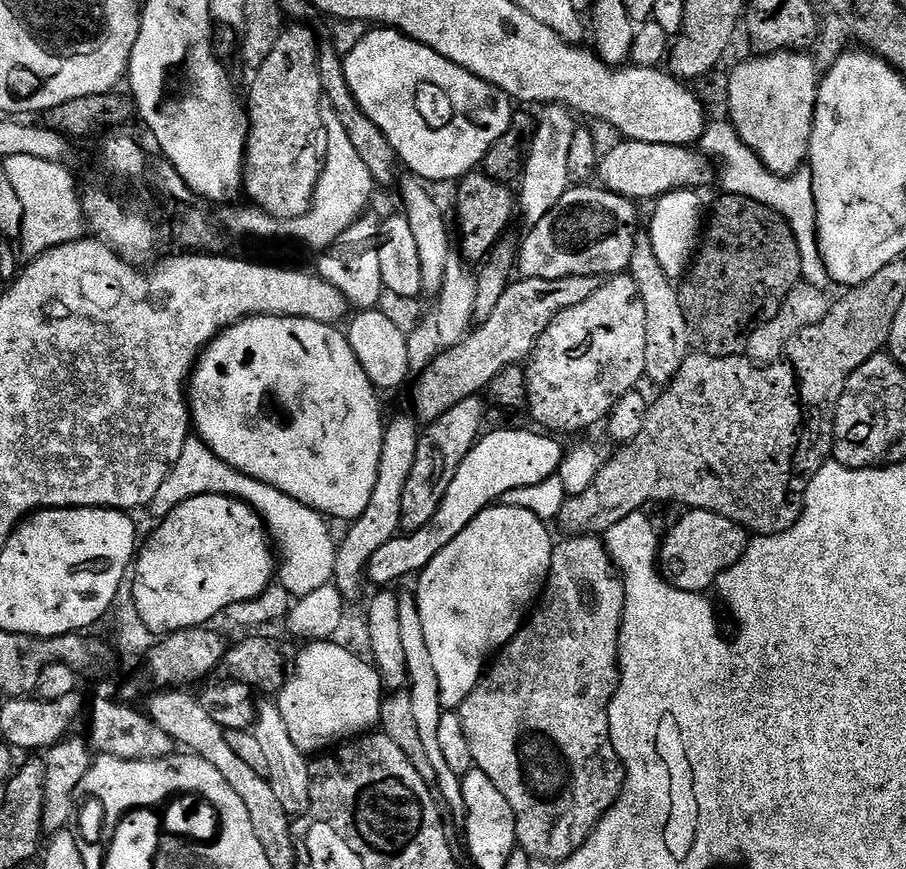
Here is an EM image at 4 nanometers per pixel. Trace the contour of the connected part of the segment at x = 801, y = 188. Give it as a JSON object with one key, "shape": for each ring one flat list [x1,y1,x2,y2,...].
{"shape":[[727,119,716,120,713,124,711,121,700,135,698,148,705,157,711,158,718,165,718,184,720,180,727,195,754,198,754,202,762,202,783,216,784,221,794,230,798,242,798,254,802,254,803,283,827,289,830,279,824,260,820,256,820,238,816,233,816,199,812,189,811,171,801,170,795,172,793,176,775,176,756,157,754,149,742,143,735,126]]}

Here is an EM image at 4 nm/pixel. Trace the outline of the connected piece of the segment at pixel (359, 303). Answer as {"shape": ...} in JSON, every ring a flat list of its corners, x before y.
{"shape":[[369,210,361,216,360,220,342,234,332,247,327,249,326,254,319,257,320,268,318,275,330,286,342,290,349,305,356,310,372,310,377,307,380,296,385,295,384,283,382,282,382,266,378,262,378,250,380,249,380,230,382,216,375,210]]}

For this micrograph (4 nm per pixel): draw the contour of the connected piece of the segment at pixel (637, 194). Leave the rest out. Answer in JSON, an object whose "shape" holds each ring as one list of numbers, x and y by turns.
{"shape":[[621,139,619,143,609,152,607,149,600,158,598,180,609,192,625,196,633,202,641,202,640,200,655,202,667,192,704,190,711,180,713,183,713,165,691,147,683,144,655,144,625,139]]}

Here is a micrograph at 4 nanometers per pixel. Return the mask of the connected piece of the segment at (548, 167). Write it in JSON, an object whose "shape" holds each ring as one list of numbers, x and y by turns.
{"shape":[[549,104,541,107,536,122,536,133,532,145,528,147,528,158,524,162,524,174,518,187,518,212,528,219,529,225,542,222,554,206,566,194,570,187,568,171,570,170,570,146,578,127,578,120,569,109,562,104]]}

